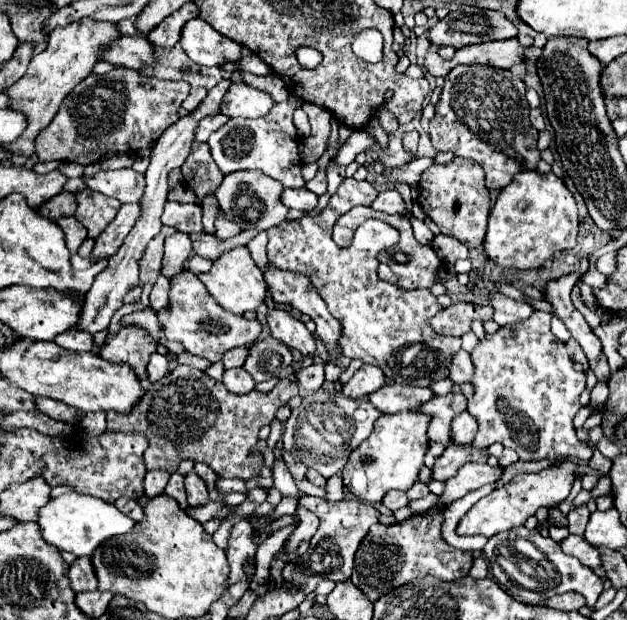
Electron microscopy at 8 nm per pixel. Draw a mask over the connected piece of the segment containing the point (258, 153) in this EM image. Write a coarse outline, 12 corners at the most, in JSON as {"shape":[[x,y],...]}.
{"shape":[[290,95],[208,139],[220,171],[260,169],[304,187]]}

